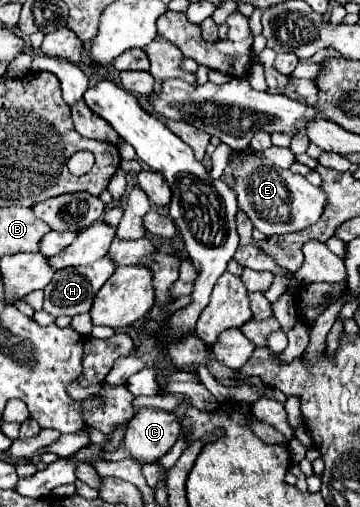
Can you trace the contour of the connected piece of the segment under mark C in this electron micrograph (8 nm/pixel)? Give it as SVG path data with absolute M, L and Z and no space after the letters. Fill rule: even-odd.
M143 407L129 421L123 447L137 463L155 463L175 445L179 435L181 425L175 413Z

